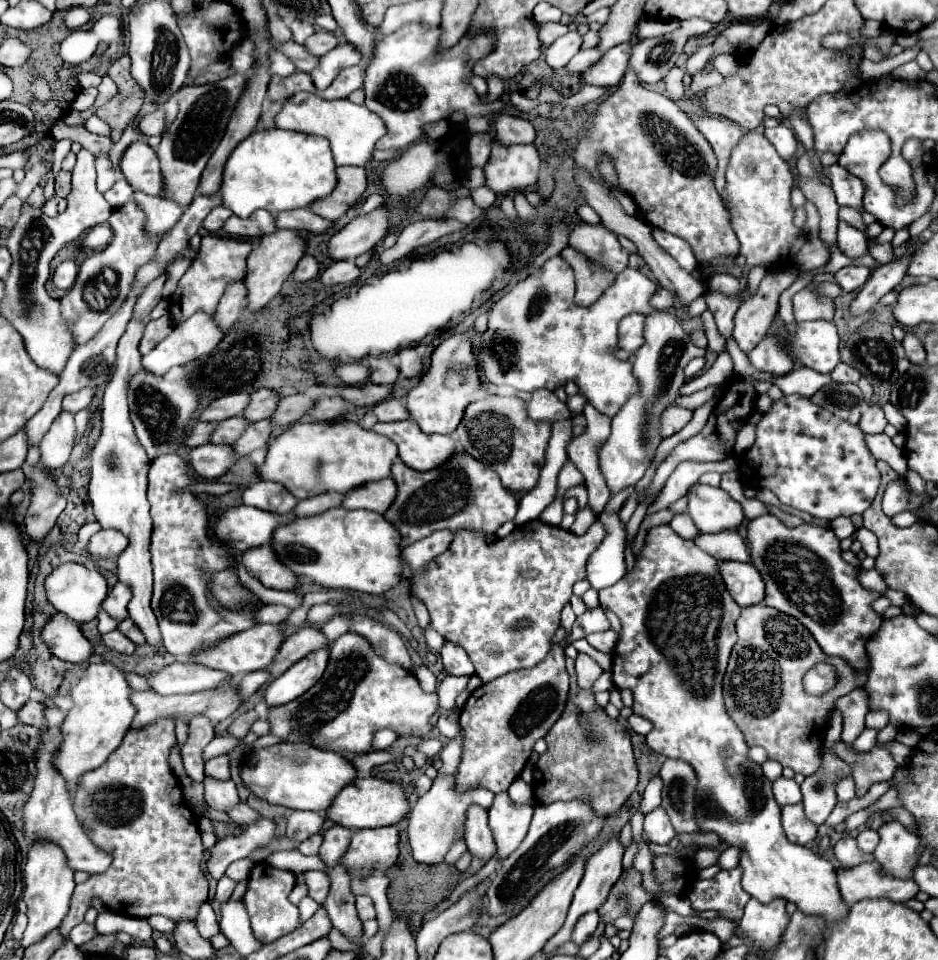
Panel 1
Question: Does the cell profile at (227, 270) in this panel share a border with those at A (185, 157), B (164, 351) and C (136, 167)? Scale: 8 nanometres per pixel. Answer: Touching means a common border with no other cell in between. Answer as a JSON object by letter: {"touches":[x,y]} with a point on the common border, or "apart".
{"A":"apart","B":{"touches":[192,315]},"C":"apart"}

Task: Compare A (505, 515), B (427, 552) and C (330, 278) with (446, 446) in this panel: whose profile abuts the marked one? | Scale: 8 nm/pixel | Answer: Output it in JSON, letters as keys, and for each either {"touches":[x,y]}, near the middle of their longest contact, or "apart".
{"A":{"touches":[427,469]},"B":"apart","C":"apart"}

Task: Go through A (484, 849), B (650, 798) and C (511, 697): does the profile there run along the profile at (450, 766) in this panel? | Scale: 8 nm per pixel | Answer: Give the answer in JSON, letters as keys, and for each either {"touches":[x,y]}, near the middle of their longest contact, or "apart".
{"A":"apart","B":"apart","C":{"touches":[460,754]}}

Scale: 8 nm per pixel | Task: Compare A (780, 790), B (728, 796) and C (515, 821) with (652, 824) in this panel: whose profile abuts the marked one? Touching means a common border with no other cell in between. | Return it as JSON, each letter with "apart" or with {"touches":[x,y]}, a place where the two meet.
{"A":"apart","B":"apart","C":"apart"}

